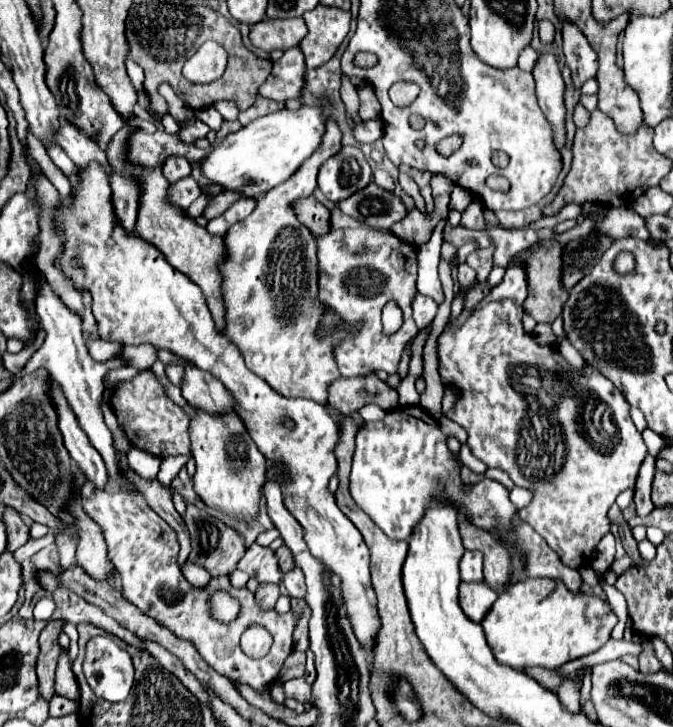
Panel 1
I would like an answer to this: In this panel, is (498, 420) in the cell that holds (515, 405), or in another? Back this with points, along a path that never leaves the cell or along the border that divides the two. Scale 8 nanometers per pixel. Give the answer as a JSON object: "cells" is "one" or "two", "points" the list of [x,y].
{"cells":"one","points":[[514,417]]}

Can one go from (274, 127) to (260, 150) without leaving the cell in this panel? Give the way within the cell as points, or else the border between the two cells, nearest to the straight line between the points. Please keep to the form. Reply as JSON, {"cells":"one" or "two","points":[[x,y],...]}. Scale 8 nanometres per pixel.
{"cells":"one","points":[[278,140]]}

